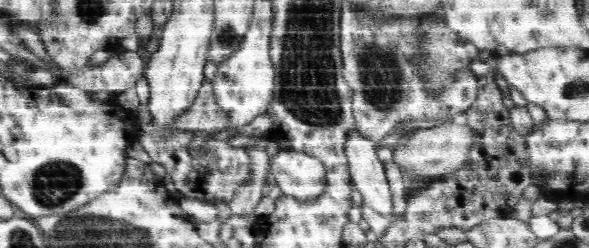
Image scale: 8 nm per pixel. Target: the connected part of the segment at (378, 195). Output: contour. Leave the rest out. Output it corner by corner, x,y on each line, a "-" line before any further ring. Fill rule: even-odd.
355,131
347,145
350,176
364,199
363,205
382,216
393,216
393,201
385,178
385,167
375,152
374,142
366,140

